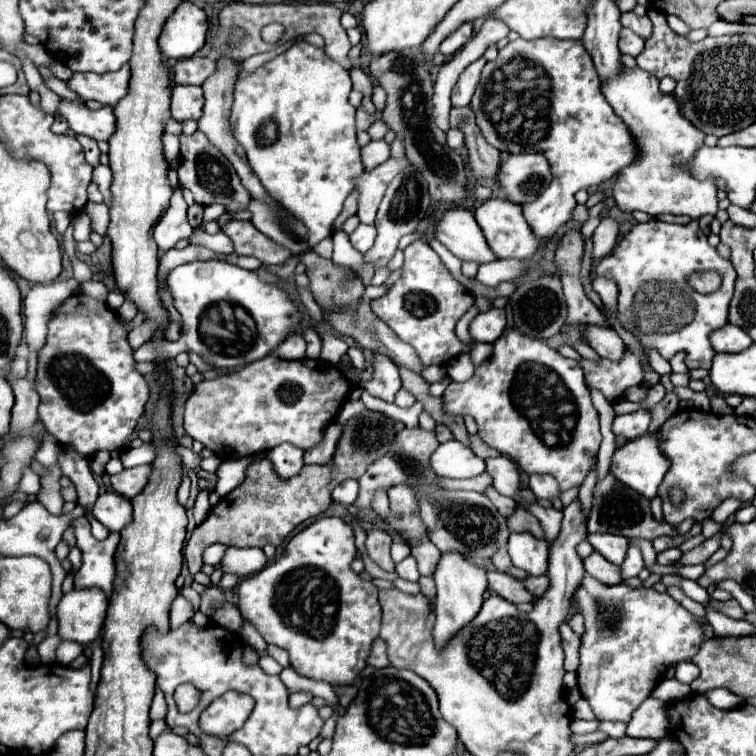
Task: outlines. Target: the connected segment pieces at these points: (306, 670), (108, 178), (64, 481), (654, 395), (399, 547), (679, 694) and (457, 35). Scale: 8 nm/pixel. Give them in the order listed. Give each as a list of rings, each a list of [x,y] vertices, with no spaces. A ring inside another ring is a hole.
[[[323,516],[297,532],[275,562],[267,564],[257,574],[243,578],[237,586],[241,592],[241,602],[237,602],[237,606],[241,604],[241,616],[257,628],[265,642],[287,650],[291,668],[297,674],[323,680],[331,686],[351,686],[361,676],[361,670],[367,666],[371,644],[379,638],[381,628],[381,606],[377,600],[379,590],[373,582],[363,582],[351,570],[355,554],[353,528],[341,518]]]
[[[101,165],[94,167],[92,181],[98,185],[102,193],[104,203],[108,206],[111,200],[110,186],[112,183],[112,172],[109,166]]]
[[[67,476],[61,478],[61,494],[63,494],[63,498],[65,498],[67,502],[75,502],[75,500],[77,500],[75,486],[73,486],[73,482],[71,482]]]
[[[657,382],[655,386],[651,386],[651,390],[649,390],[647,398],[645,398],[641,404],[645,404],[645,406],[653,406],[653,404],[657,404],[663,396],[665,396],[665,388],[663,388],[663,384],[661,384],[661,382]]]
[[[395,540],[395,542],[391,544],[391,558],[393,558],[393,562],[401,562],[407,554],[409,554],[409,544],[407,544],[407,542]]]
[[[665,678],[659,682],[659,686],[651,692],[653,698],[665,700],[665,702],[675,702],[677,698],[685,698],[687,694],[691,694],[691,688],[687,684],[677,682],[675,678]]]
[[[471,22],[463,24],[459,30],[455,30],[453,34],[449,34],[449,36],[443,40],[439,52],[445,54],[445,56],[453,56],[469,38],[471,38]]]

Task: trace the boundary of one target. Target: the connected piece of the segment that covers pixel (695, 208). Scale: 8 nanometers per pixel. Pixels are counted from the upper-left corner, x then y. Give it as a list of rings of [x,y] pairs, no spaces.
[[[623,66],[623,74],[619,74],[615,82],[601,82],[601,92],[615,114],[625,122],[637,146],[635,162],[617,174],[613,186],[613,198],[617,196],[617,206],[623,212],[641,210],[651,216],[659,216],[663,212],[685,214],[691,218],[715,214],[719,210],[715,178],[697,180],[693,178],[689,166],[695,150],[703,146],[705,134],[697,126],[691,126],[687,118],[683,118],[679,112],[679,102],[675,102],[673,94],[659,90],[659,78],[637,66]]]

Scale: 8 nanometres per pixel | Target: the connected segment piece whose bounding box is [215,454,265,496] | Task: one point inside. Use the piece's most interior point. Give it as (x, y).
(231, 473)

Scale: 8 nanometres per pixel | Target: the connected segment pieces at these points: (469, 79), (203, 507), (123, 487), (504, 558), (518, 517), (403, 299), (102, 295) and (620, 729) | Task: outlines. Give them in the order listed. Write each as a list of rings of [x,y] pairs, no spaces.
[[[481,56],[479,60],[475,60],[473,64],[469,64],[461,72],[461,76],[459,76],[459,80],[457,80],[455,88],[453,88],[453,94],[451,94],[453,106],[467,106],[469,104],[469,100],[471,100],[471,96],[475,92],[475,86],[479,82],[479,76],[481,76],[481,70],[483,70],[485,62],[487,60]]]
[[[201,490],[199,496],[197,496],[197,502],[195,502],[195,510],[193,510],[195,522],[201,524],[207,518],[207,512],[209,512],[207,510],[207,490]]]
[[[135,466],[129,470],[123,470],[117,476],[111,476],[111,486],[117,494],[125,498],[135,498],[149,482],[151,466]]]
[[[505,548],[497,550],[497,554],[493,556],[493,564],[495,564],[495,568],[497,568],[499,572],[511,574],[511,576],[515,576],[515,578],[519,578],[519,580],[527,578],[527,574],[523,574],[523,570],[519,570],[519,568],[515,568],[515,566],[511,564],[511,558],[509,558],[509,554],[507,554]]]
[[[517,506],[517,510],[507,518],[507,524],[511,532],[529,532],[535,534],[535,538],[543,538],[543,528],[539,526],[539,520],[521,506]]]
[[[417,240],[405,248],[403,276],[383,298],[373,300],[371,308],[403,342],[415,346],[425,366],[431,366],[447,364],[451,358],[471,352],[473,342],[465,344],[455,334],[457,320],[467,312],[471,304],[473,296],[451,276],[437,252],[427,242]]]
[[[97,280],[83,282],[83,284],[81,284],[81,290],[87,292],[89,296],[93,296],[93,298],[99,298],[101,302],[105,302],[105,298],[107,298],[107,288],[105,288],[105,284],[103,284],[103,282],[97,282]]]
[[[601,722],[601,726],[599,726],[599,730],[603,730],[611,738],[625,736],[625,728],[627,728],[625,722]]]

